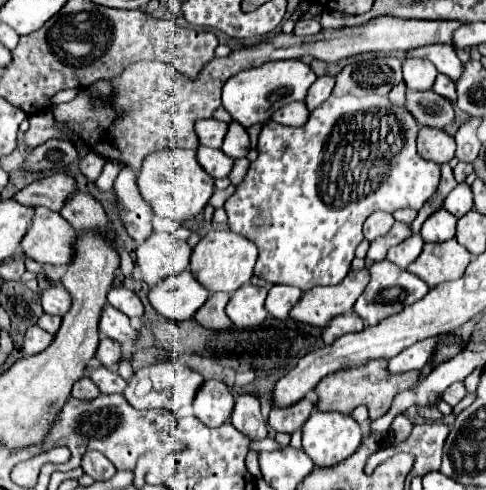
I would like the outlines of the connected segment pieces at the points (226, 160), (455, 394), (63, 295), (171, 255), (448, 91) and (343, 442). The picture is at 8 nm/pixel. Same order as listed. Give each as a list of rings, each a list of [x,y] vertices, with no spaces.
[[[202,146],[198,148],[198,162],[212,178],[228,176],[232,170],[232,164],[234,164],[234,160],[230,156],[226,156],[222,150],[202,148]]]
[[[454,382],[452,386],[448,386],[448,390],[442,394],[442,400],[448,402],[450,406],[456,406],[462,398],[464,398],[466,390],[464,390],[464,384],[462,382]]]
[[[52,286],[46,292],[42,292],[42,308],[46,314],[64,316],[70,310],[70,304],[70,294],[64,286]]]
[[[154,232],[136,248],[136,266],[142,272],[142,280],[148,286],[154,286],[166,276],[186,270],[190,254],[192,248],[186,240],[178,240],[168,232]]]
[[[438,74],[432,90],[434,90],[436,94],[440,94],[440,96],[446,96],[446,98],[450,98],[450,100],[456,100],[456,96],[454,96],[454,92],[456,92],[456,84],[454,84],[448,76]]]
[[[316,412],[302,426],[302,448],[316,466],[334,466],[362,442],[358,422],[340,412]]]

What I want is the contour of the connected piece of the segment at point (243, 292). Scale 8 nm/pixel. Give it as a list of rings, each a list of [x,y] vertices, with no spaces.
[[[250,282],[244,284],[242,288],[238,288],[226,306],[228,318],[238,328],[252,328],[252,326],[264,322],[264,318],[266,318],[266,310],[264,310],[266,292],[268,292],[266,288],[250,284]]]

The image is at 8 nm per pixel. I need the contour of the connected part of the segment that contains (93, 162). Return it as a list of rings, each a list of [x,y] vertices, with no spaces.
[[[90,150],[90,152],[86,154],[86,158],[80,162],[80,170],[82,170],[82,174],[84,174],[88,180],[96,180],[96,178],[100,176],[104,164],[106,164],[106,158],[102,158],[102,156],[96,154],[94,150]]]

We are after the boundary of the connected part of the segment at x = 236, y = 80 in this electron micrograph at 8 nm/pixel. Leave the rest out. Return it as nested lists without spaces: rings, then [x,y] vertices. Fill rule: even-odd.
[[[274,60],[274,62],[264,62],[258,68],[248,68],[226,80],[222,88],[222,106],[230,116],[240,122],[244,128],[256,124],[256,122],[266,122],[270,120],[270,114],[278,108],[282,108],[288,102],[304,100],[308,94],[308,88],[314,84],[316,74],[308,64],[302,60]]]

